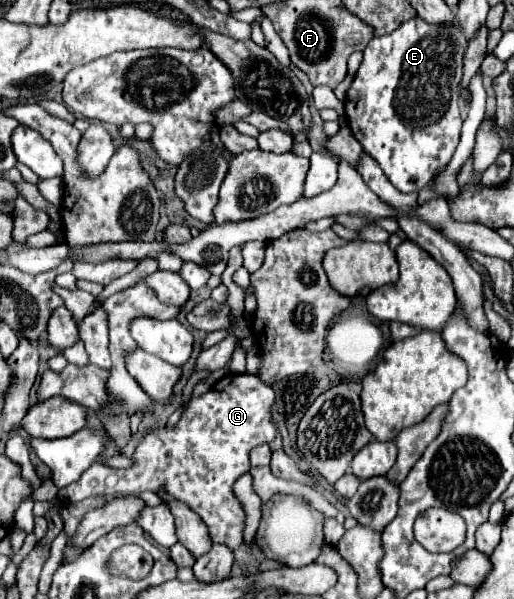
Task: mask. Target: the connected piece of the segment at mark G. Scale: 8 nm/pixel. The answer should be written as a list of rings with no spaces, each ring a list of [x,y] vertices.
[[[225,374],[219,382],[211,386],[207,394],[201,398],[191,398],[189,408],[181,414],[181,420],[175,424],[175,428],[159,428],[153,430],[145,436],[145,440],[137,446],[133,458],[135,466],[133,468],[123,468],[115,470],[101,460],[93,462],[85,474],[77,482],[71,482],[69,486],[63,486],[59,490],[59,498],[67,502],[79,502],[87,496],[93,494],[139,494],[139,492],[153,492],[153,490],[163,490],[169,496],[185,502],[195,510],[201,520],[209,528],[209,536],[213,538],[213,544],[227,544],[231,550],[235,550],[241,544],[241,530],[243,530],[243,518],[245,512],[237,504],[231,488],[235,480],[251,470],[249,464],[249,452],[259,446],[259,444],[269,444],[277,436],[277,428],[273,424],[271,416],[271,404],[275,400],[275,392],[269,384],[261,382],[257,376],[251,374]]]

